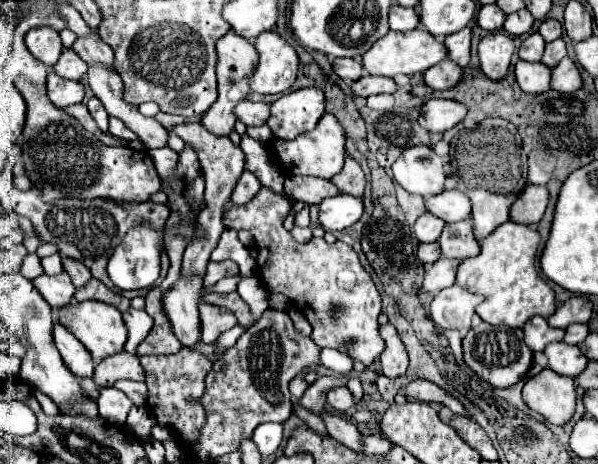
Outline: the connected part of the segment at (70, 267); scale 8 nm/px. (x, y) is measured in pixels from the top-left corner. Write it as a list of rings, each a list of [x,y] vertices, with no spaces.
[[[64,257],[62,265],[64,265],[64,271],[70,275],[74,287],[84,287],[92,279],[92,275],[90,275],[90,271],[86,271],[84,263],[78,263],[76,259],[66,259]]]

